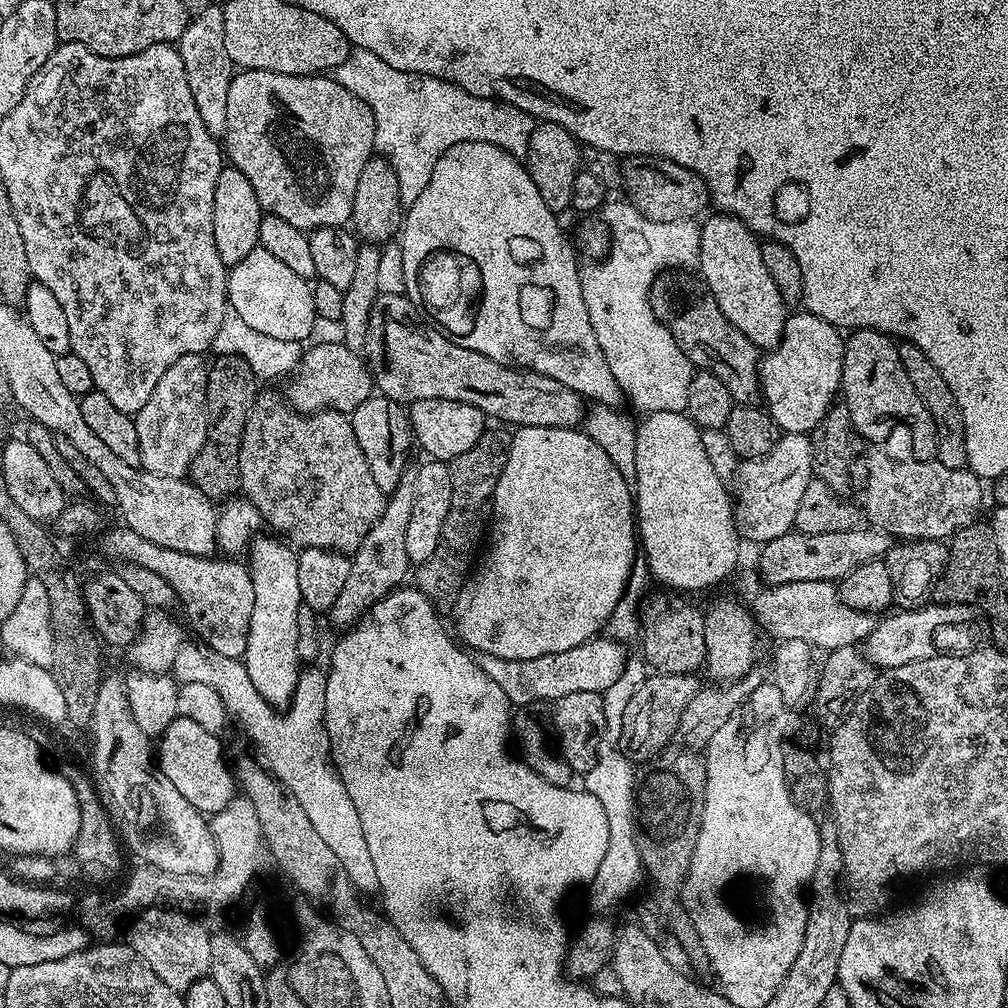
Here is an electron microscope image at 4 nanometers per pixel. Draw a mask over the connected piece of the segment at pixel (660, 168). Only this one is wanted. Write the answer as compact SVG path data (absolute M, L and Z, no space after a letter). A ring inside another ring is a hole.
M629 155L622 164L622 188L627 199L646 218L654 222L682 222L699 217L699 212L703 210L704 203L709 203L708 187L697 172L691 172L686 166L678 166L672 160L663 158L653 159L650 156Z

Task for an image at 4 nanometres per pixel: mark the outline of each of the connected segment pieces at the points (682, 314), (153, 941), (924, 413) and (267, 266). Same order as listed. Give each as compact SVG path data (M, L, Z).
M688 270L659 273L648 292L648 305L657 320L672 332L672 337L693 366L720 378L737 405L752 404L755 396L757 399L761 395L758 350L754 342L750 342L750 338L746 338L746 334L718 310L718 302L714 302L714 294L710 294L703 279L692 277L692 274Z
M153 906L143 909L133 919L133 924L128 928L128 937L126 943L128 947L133 948L140 955L140 959L144 961L146 966L150 966L150 970L154 970L154 974L158 974L158 978L162 978L162 982L166 982L166 986L170 986L175 992L181 994L188 991L192 984L197 984L204 976L209 975L212 971L212 936L207 932L198 921L192 916L187 916L187 911L177 910L175 907L169 906Z
M858 328L845 339L840 392L843 404L848 407L855 435L859 439L861 436L862 439L869 440L873 449L902 462L931 460L935 457L934 418L930 418L930 410L926 410L918 390L914 390L914 385L910 383L910 374L906 374L906 366L900 360L900 350L893 337L873 328Z
M259 246L250 250L250 254L246 254L246 258L242 258L242 262L231 265L228 273L228 303L231 311L236 312L238 318L242 318L242 322L246 322L246 326L250 326L262 334L270 334L270 338L303 342L311 334L312 327L318 324L312 289L313 285L309 281L294 274L294 270L288 269L279 258L274 258L274 254L270 254L270 250Z

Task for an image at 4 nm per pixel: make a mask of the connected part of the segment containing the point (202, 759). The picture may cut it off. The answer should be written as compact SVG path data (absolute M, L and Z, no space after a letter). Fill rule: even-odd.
M177 716L170 726L158 738L158 763L162 774L170 778L178 794L190 802L199 812L215 814L228 805L237 795L238 785L233 769L224 761L224 748L220 745L221 737L217 733L190 722L190 718Z

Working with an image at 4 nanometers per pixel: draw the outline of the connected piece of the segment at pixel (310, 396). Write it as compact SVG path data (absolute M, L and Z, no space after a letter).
M342 342L316 344L308 353L303 353L286 383L288 385L282 388L284 399L295 412L305 414L324 412L327 408L350 414L374 394L372 374L361 353L352 351Z

